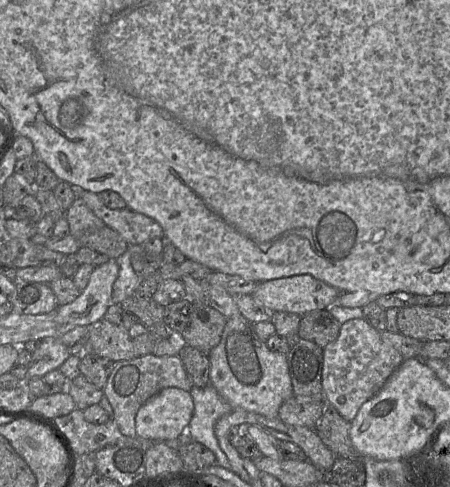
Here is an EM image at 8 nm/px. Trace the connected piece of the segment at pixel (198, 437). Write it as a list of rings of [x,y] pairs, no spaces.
[[[211,385],[193,386],[190,390],[194,402],[194,412],[187,427],[186,434],[193,441],[210,449],[216,457],[216,464],[231,470],[231,464],[219,446],[214,432],[218,419],[232,410],[231,405]]]

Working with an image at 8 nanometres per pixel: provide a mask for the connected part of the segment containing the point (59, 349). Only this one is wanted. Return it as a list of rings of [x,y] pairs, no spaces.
[[[59,337],[42,339],[27,366],[27,379],[42,378],[49,371],[59,369],[70,355],[70,348]]]

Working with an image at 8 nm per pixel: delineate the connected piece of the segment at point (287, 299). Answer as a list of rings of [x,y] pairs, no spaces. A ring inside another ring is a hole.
[[[309,274],[260,282],[251,294],[270,312],[291,312],[299,316],[330,308],[339,295],[338,289]]]

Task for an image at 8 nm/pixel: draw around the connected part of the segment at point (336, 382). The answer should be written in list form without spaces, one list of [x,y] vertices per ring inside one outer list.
[[[365,319],[346,321],[336,340],[323,348],[322,388],[326,403],[332,404],[345,420],[351,422],[362,404],[382,388],[404,360]]]

